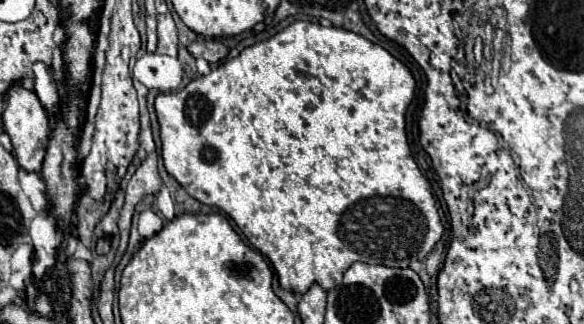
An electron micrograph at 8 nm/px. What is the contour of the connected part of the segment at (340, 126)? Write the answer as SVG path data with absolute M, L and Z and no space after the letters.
M295 21L267 41L243 49L235 59L215 67L209 75L193 79L187 87L173 93L159 93L155 99L155 113L161 127L161 157L167 173L197 201L213 205L227 213L249 243L261 251L273 265L279 285L285 291L305 293L313 283L323 289L333 289L343 281L345 269L351 263L373 263L385 267L409 267L411 261L423 261L427 253L443 235L443 225L437 205L431 195L431 185L419 171L411 157L405 135L405 111L415 93L415 79L411 71L389 55L383 47L367 41L365 37L339 29L323 27L309 21Z

